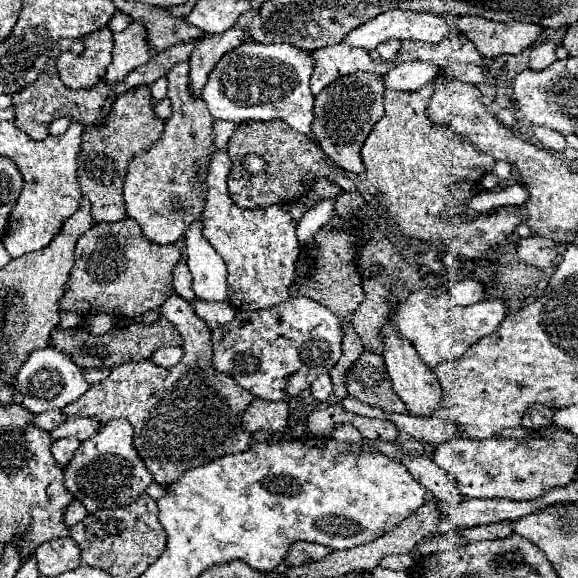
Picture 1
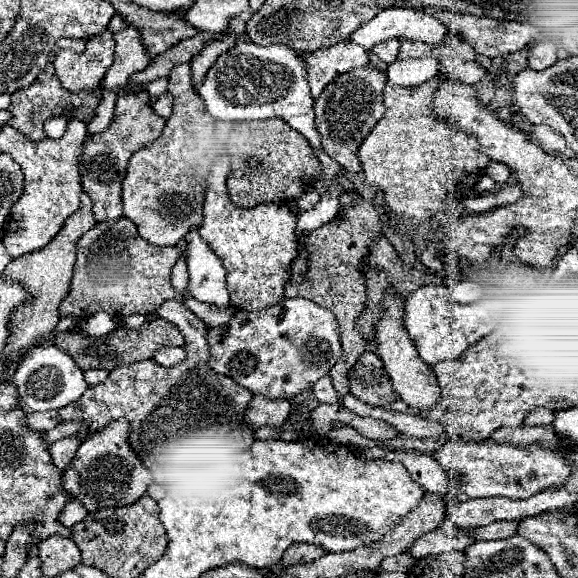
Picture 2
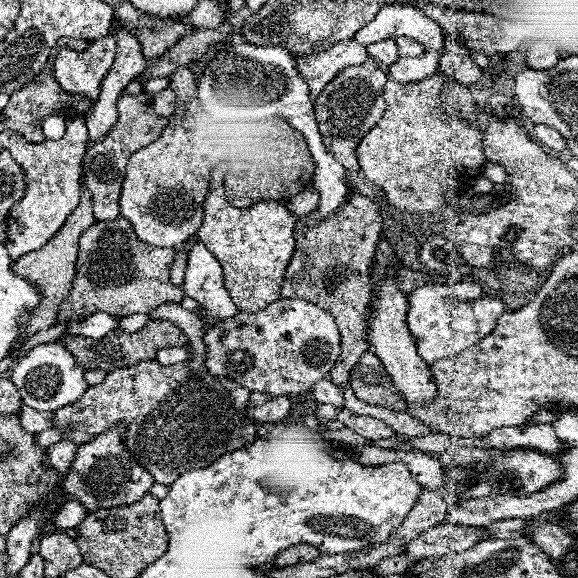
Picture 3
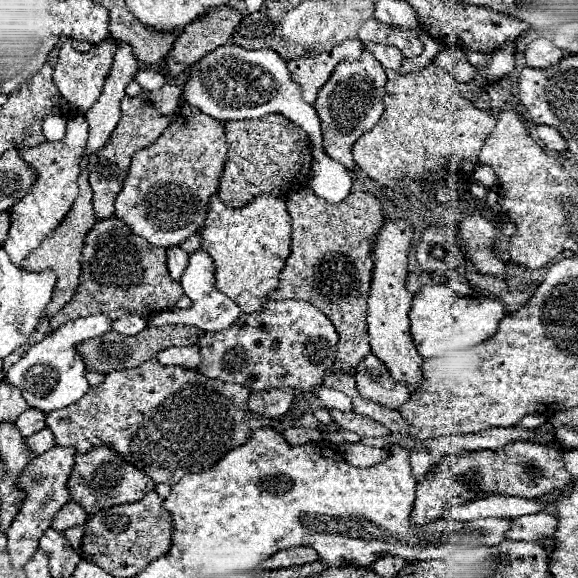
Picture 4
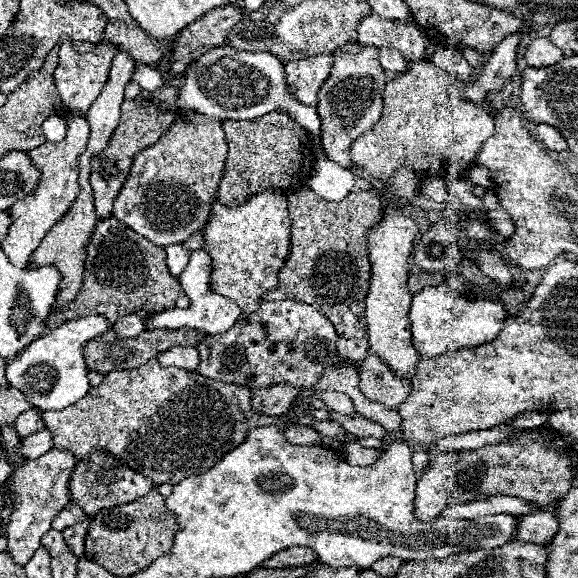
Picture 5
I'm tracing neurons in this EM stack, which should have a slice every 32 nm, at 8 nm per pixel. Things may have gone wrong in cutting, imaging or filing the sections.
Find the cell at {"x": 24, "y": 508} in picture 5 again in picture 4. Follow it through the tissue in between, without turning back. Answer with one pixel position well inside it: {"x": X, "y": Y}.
{"x": 46, "y": 480}

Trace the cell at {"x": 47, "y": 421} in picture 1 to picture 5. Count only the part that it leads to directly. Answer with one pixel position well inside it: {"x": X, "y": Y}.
{"x": 28, "y": 423}

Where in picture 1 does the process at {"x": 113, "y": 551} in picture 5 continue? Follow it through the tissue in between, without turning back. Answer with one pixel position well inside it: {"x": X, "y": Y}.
{"x": 125, "y": 541}

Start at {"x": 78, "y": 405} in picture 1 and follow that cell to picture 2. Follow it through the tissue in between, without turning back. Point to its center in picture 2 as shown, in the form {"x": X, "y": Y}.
{"x": 182, "y": 417}

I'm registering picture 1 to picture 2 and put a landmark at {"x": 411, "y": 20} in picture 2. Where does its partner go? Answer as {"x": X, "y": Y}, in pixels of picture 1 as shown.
{"x": 411, "y": 20}

